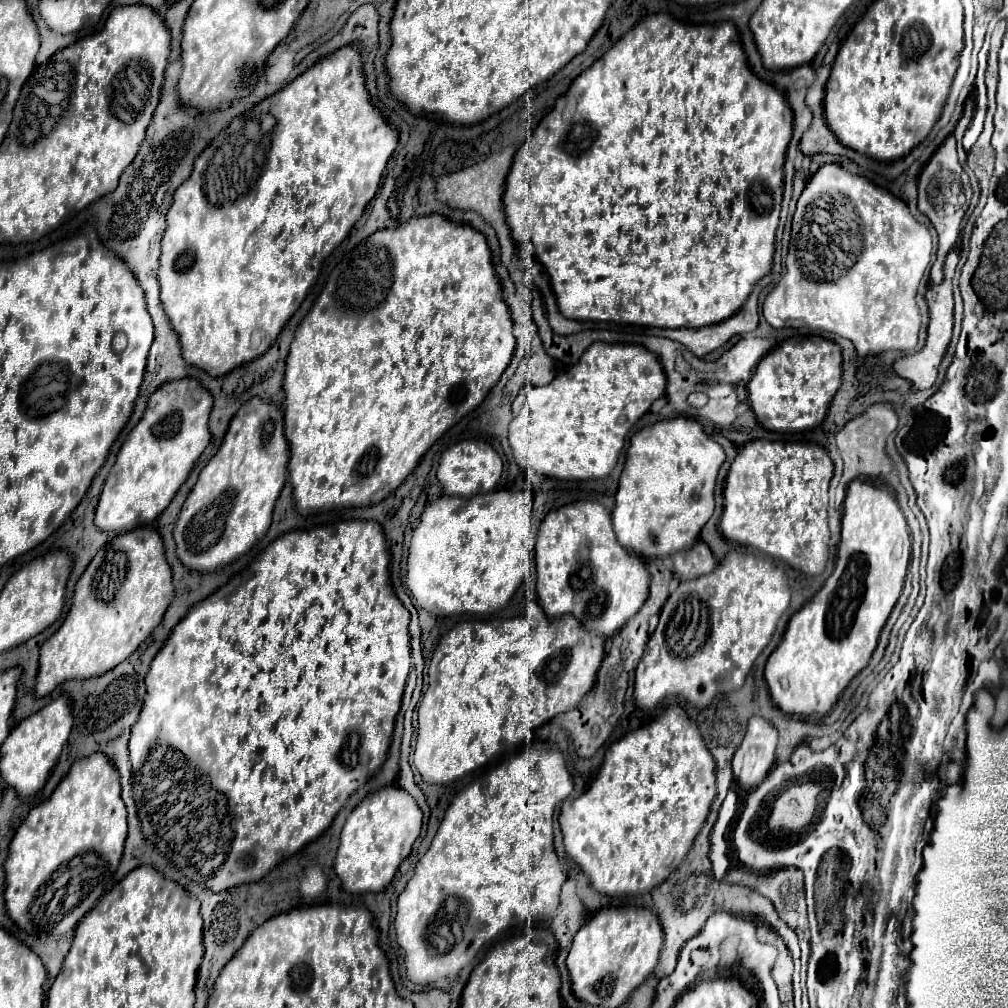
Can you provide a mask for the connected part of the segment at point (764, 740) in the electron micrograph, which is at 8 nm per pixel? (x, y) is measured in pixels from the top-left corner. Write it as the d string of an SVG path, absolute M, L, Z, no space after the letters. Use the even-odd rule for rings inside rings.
M751 717L741 747L733 755L733 775L743 787L759 785L775 763L777 729L763 717Z

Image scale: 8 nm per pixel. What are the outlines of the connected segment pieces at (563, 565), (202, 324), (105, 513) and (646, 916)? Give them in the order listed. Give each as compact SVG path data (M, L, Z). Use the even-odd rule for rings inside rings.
M575 501L545 515L537 537L537 600L547 617L563 613L577 615L577 619L603 637L615 635L645 603L649 593L649 573L643 559L629 555L613 533L611 511L597 501Z
M343 47L341 51L335 51L333 55L317 61L313 67L309 67L303 75L293 79L287 87L277 91L275 95L263 99L243 115L235 117L229 127L225 127L211 145L195 159L191 177L175 191L173 205L167 211L167 231L161 241L161 257L159 257L159 283L161 283L161 303L165 309L165 315L169 317L173 329L179 335L181 347L183 347L183 359L189 365L205 369L209 375L219 377L229 373L233 367L253 361L255 357L263 355L277 339L281 329L287 325L287 321L293 317L293 313L303 303L305 295L309 293L311 285L315 283L321 263L331 255L331 251L341 245L341 241L349 235L351 227L357 223L357 219L363 215L367 203L377 195L381 177L385 171L387 161L391 159L395 147L399 141L399 131L391 127L383 115L371 105L367 87L365 87L365 75L363 75L363 59L361 51L357 47Z
M191 377L169 381L149 397L143 419L119 449L117 461L101 491L95 509L95 527L99 531L125 533L155 521L167 509L211 439L207 427L211 407L211 393Z
M607 906L583 925L571 945L567 969L573 993L599 1007L619 1007L655 969L663 945L657 913L645 907Z

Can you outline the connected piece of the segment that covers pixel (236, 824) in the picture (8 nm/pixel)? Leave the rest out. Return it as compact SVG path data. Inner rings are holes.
M351 519L283 533L231 581L193 605L155 655L145 677L147 697L129 739L133 797L145 837L189 879L203 883L211 891L259 881L277 863L297 853L309 841L315 841L331 825L349 795L383 765L411 667L411 645L407 633L409 613L393 593L389 561L391 555L385 533L375 521Z

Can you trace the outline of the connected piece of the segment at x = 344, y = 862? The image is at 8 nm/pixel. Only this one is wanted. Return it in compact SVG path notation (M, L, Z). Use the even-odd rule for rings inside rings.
M387 785L369 793L347 817L341 831L341 847L335 857L335 871L349 893L383 891L421 831L423 813L415 799L401 787Z

